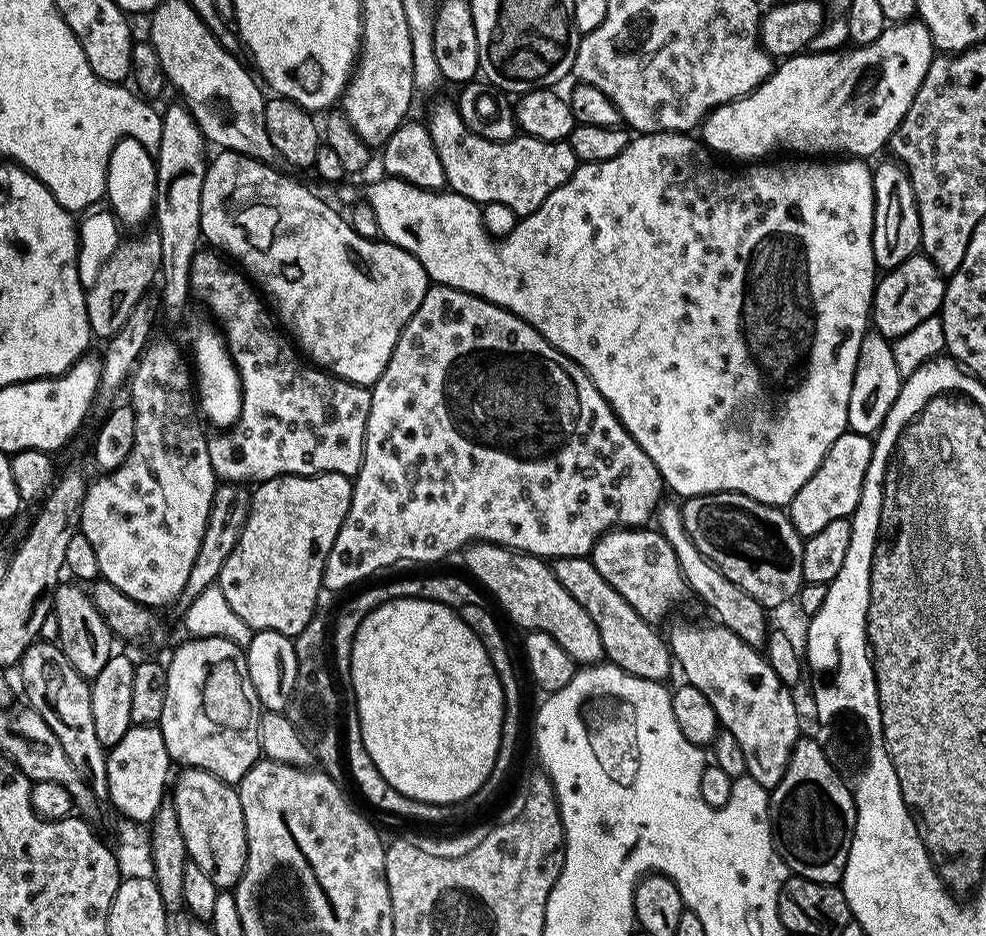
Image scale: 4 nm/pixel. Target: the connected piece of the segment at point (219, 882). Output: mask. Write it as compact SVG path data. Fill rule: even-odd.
M185 767L184 772L175 780L170 788L170 802L176 810L178 824L182 836L188 847L188 859L203 870L214 882L214 886L221 890L235 889L237 882L242 878L242 870L246 870L246 818L242 818L242 802L240 793L233 785L227 784L222 778L210 774L201 768Z

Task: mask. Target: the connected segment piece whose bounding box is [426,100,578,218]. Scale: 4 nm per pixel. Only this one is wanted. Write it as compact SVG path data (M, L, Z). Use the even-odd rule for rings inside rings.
M442 101L426 123L446 174L447 187L481 206L501 203L520 218L542 206L547 196L567 182L578 167L574 150L563 140L539 140L517 134L511 140L497 142L474 134L462 122L460 109L453 101Z

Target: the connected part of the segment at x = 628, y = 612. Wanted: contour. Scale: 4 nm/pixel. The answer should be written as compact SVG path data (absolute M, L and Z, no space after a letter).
M558 556L550 564L554 578L562 582L562 587L590 614L594 626L598 626L598 638L602 638L604 655L607 663L618 666L626 674L634 674L634 678L667 681L667 676L674 672L674 657L668 647L667 639L656 633L657 629L641 618L638 610L598 574L588 556Z

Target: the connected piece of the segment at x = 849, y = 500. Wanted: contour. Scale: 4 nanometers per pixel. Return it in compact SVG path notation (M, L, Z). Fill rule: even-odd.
M847 430L833 442L818 470L808 479L806 486L802 486L802 490L794 494L791 504L787 505L788 517L801 536L807 538L818 534L822 526L835 520L847 520L856 511L866 470L870 466L873 443L872 436L863 436Z

